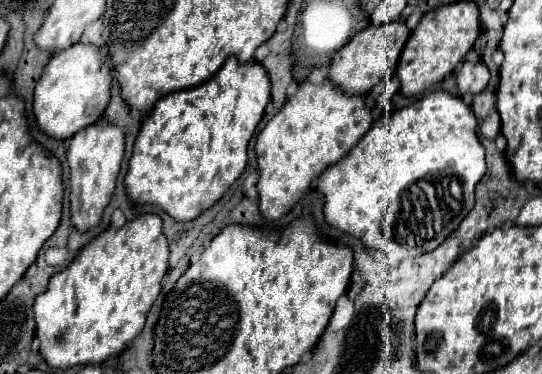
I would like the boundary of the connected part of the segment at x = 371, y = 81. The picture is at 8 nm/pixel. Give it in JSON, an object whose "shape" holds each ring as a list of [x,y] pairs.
{"shape":[[[393,20],[393,22],[381,24],[381,26],[367,26],[365,30],[357,32],[349,40],[349,44],[345,44],[333,56],[329,78],[349,94],[371,92],[373,86],[377,86],[385,74],[389,74],[391,70],[397,68],[399,56],[405,48],[409,36],[411,36],[411,30],[407,28],[407,24],[403,20]]]}

